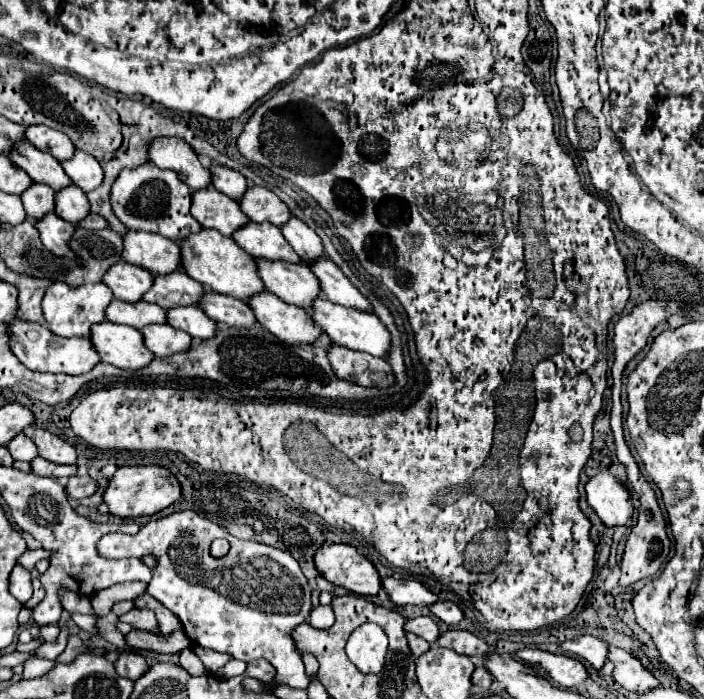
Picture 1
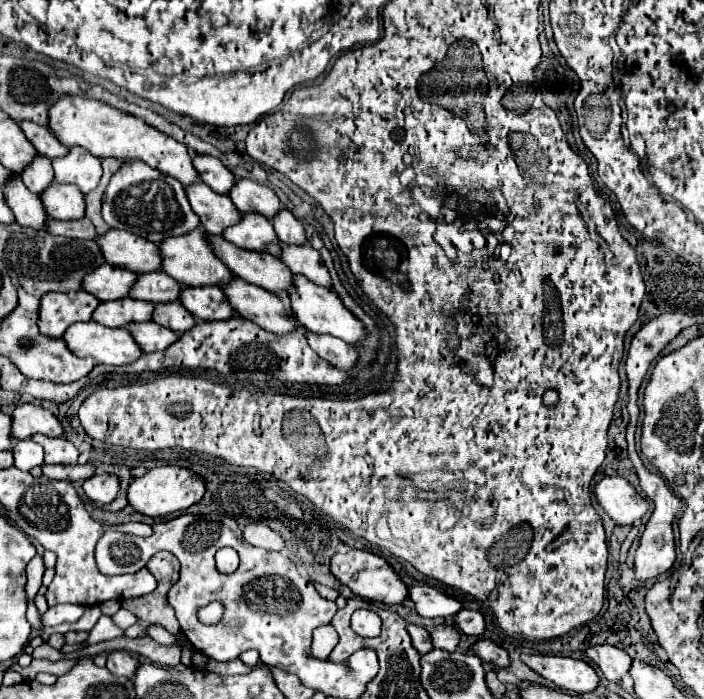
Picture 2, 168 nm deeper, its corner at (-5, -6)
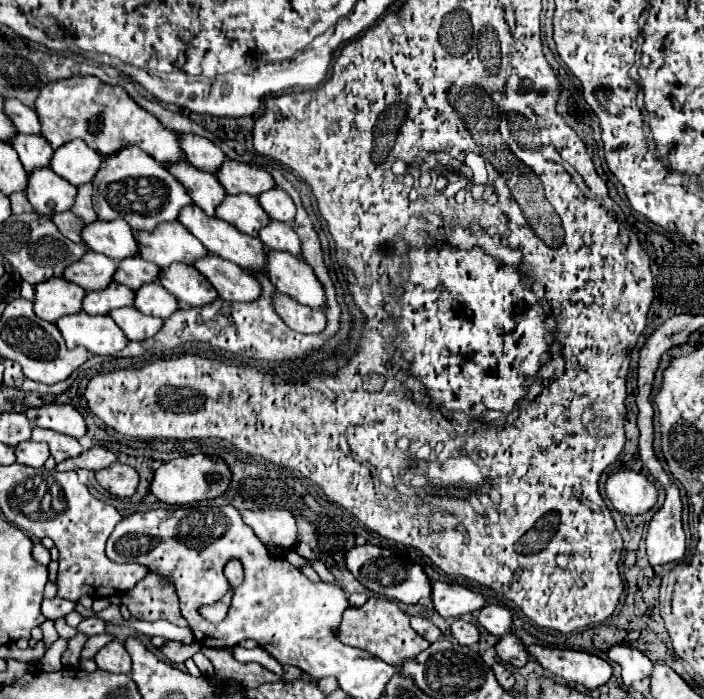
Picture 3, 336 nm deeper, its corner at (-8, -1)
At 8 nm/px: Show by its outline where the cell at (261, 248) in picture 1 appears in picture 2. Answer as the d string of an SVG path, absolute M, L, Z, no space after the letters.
M243 215L241 223L229 227L223 235L225 241L247 249L247 251L265 251L273 257L281 255L281 243L275 235L273 223L263 215Z

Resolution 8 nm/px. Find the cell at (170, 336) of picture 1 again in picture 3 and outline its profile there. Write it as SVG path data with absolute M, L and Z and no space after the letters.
M124 306L124 308L114 308L108 312L108 316L122 328L128 340L146 340L160 330L160 324L164 322L162 318L154 316L144 316L140 314L134 306Z

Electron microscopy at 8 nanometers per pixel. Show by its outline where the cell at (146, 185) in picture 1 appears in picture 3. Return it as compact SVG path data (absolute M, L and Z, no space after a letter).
M126 146L116 154L104 156L102 166L92 184L96 186L92 204L98 218L100 220L122 218L130 224L134 232L152 230L160 222L172 222L176 220L180 208L192 204L184 186L180 186L180 182L176 182L176 178L172 178L172 174L160 162L152 160L138 146Z

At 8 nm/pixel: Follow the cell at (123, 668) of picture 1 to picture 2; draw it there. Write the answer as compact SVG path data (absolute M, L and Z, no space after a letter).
M115 651L115 653L109 653L109 657L107 657L107 669L113 675L119 675L119 677L133 679L139 665L141 663L133 655L129 655L125 651Z

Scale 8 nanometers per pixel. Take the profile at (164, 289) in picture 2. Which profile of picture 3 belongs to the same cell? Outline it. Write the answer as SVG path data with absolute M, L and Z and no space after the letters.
M140 256L124 258L124 262L118 264L112 280L118 284L128 286L130 290L138 290L142 284L154 282L160 274L160 268L152 262L144 262Z

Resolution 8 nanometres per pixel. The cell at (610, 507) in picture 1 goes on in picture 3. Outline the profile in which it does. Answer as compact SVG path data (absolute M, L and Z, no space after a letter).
M620 470L606 482L606 494L620 514L636 516L648 512L658 502L658 488L644 474Z

